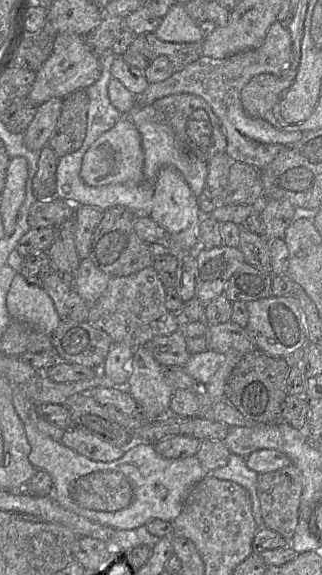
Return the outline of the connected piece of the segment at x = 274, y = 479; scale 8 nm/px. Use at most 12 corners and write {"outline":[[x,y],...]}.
{"outline":[[293,464],[257,477],[263,526],[287,542],[303,476]]}

